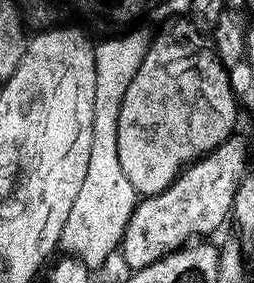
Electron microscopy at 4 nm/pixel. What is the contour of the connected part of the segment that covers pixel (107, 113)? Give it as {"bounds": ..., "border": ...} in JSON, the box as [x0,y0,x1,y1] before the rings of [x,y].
{"bounds":[60,28,152,266],"border":[[[137,28],[123,31],[126,32],[123,36],[114,36],[103,44],[94,44],[96,102],[92,102],[92,154],[88,154],[88,170],[80,185],[80,194],[68,213],[68,222],[64,222],[60,245],[65,255],[74,256],[89,266],[102,266],[109,255],[119,251],[128,218],[132,218],[140,199],[120,167],[120,154],[116,154],[120,105],[132,78],[136,78],[136,70],[140,70],[140,62],[144,62],[144,54],[148,54],[152,39],[152,32],[148,29]]]}

